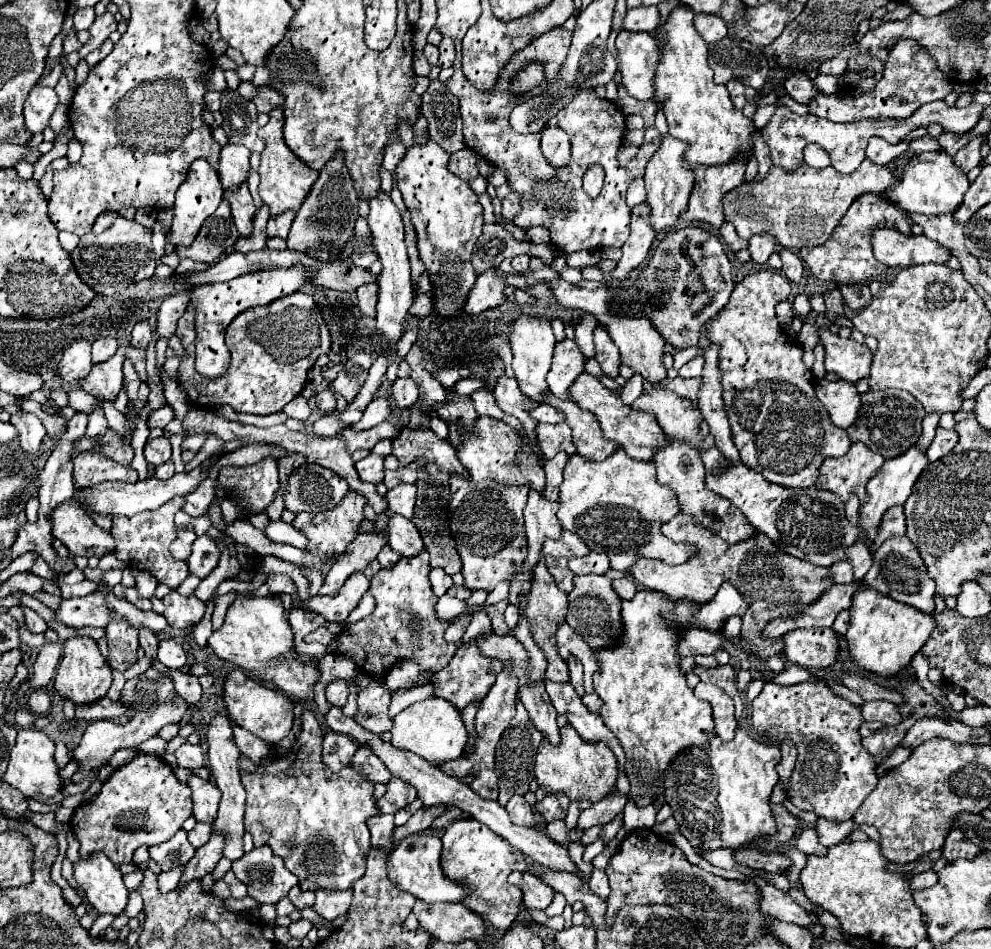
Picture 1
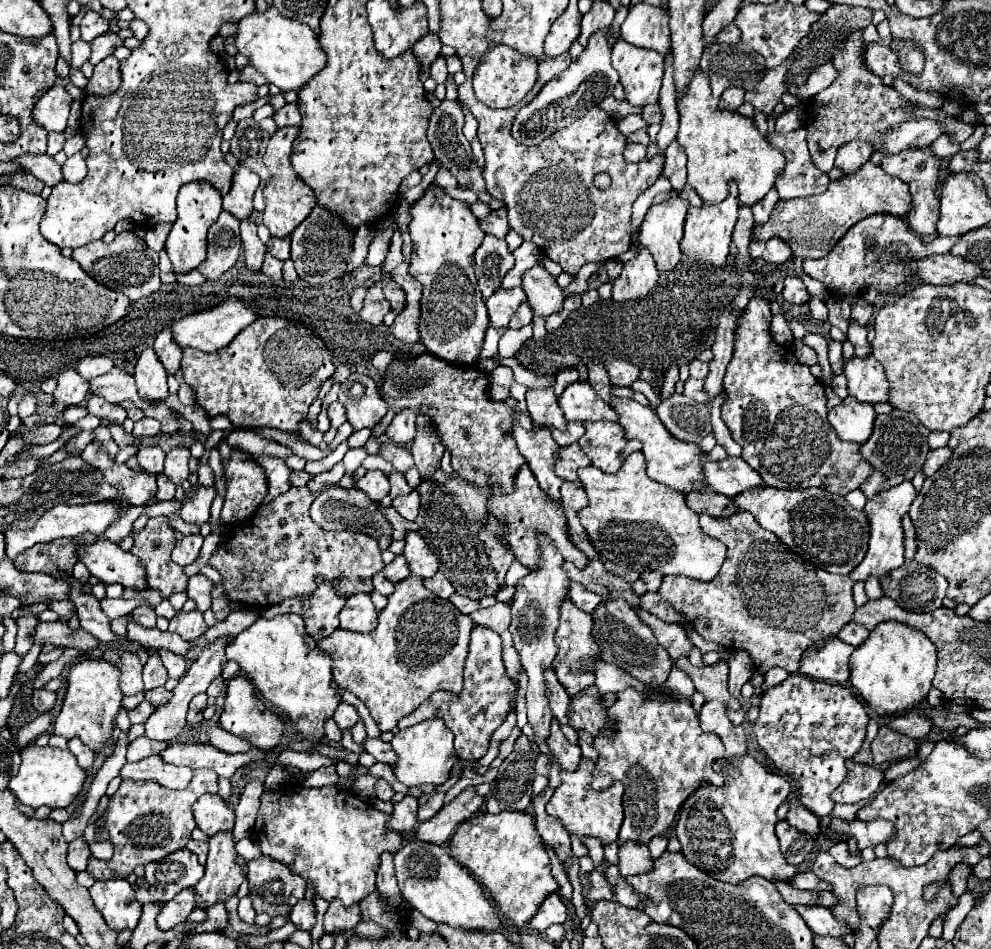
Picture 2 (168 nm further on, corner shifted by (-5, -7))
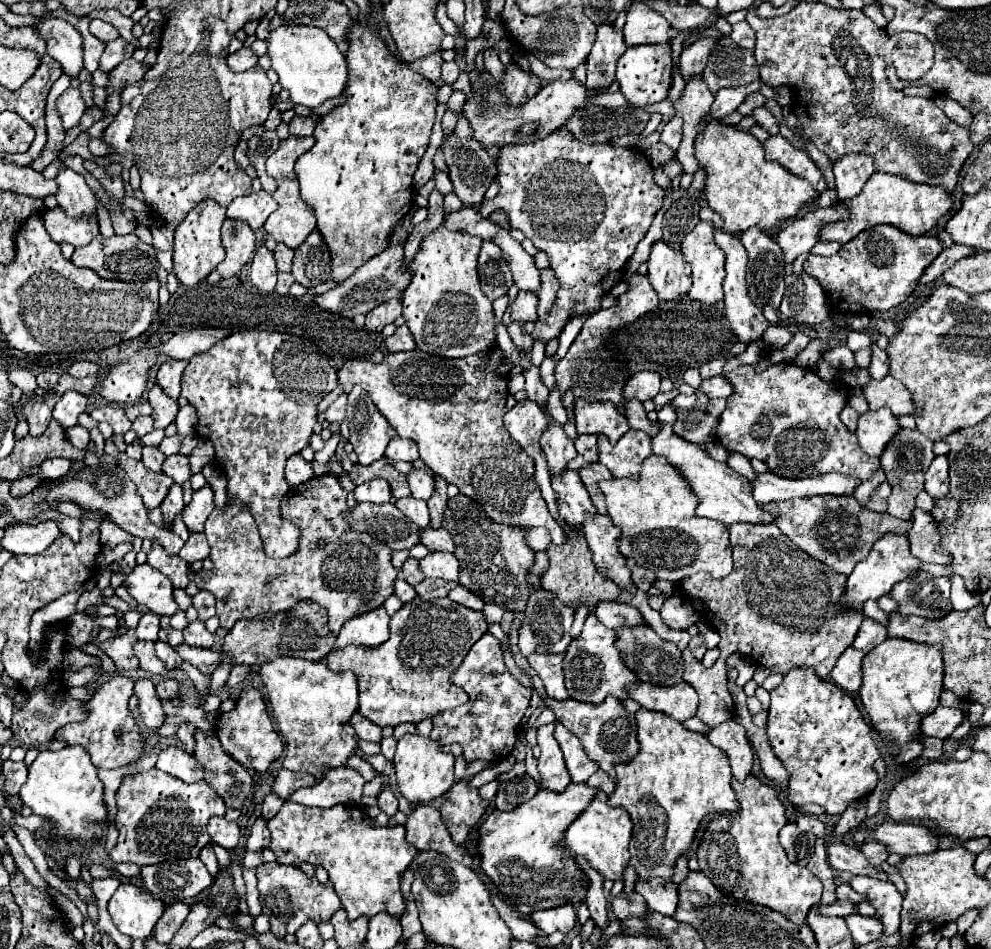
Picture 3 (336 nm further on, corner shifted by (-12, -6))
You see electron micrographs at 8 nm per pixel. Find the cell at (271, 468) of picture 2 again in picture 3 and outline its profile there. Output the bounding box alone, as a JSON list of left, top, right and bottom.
[285,454,313,486]

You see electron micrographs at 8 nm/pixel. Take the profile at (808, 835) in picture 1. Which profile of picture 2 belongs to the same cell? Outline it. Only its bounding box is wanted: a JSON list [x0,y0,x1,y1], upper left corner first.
[828,841,862,867]

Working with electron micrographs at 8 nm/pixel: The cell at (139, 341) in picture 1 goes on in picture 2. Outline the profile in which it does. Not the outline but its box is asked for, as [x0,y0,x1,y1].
[134,349,168,403]

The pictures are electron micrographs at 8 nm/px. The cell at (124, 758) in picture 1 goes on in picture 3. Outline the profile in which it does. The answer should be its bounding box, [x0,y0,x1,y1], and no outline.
[207,816,239,850]

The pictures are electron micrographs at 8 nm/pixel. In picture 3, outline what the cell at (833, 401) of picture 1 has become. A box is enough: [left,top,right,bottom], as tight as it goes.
[855,410,901,456]

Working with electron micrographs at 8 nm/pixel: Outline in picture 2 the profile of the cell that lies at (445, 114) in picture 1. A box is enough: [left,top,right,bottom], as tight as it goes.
[428,99,486,193]

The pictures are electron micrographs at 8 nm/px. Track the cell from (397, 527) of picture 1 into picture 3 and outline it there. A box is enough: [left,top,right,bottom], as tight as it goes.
[419,552,459,580]

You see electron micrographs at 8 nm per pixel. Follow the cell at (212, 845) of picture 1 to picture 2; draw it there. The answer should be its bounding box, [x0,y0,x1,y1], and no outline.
[156,889,194,931]

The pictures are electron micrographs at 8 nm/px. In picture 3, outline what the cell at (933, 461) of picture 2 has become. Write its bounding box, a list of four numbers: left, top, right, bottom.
[925,456,949,498]

